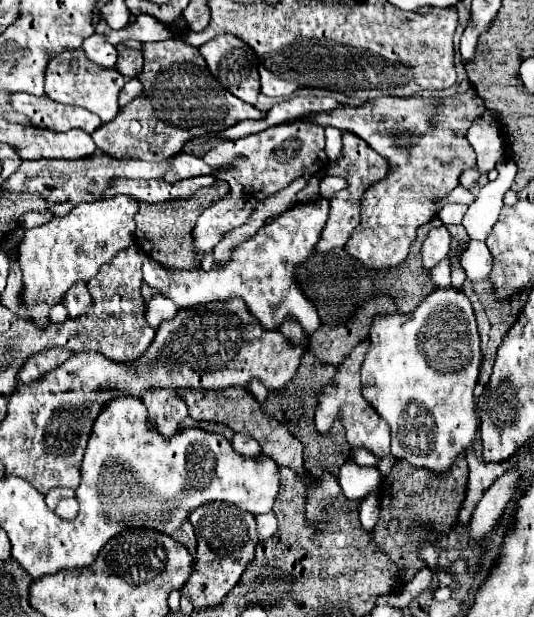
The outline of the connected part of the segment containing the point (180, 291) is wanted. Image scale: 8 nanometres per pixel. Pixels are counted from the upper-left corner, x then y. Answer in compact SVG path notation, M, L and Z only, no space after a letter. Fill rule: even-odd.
M310 176L305 189L297 193L298 202L293 209L279 215L275 221L257 231L255 237L241 243L225 269L211 269L209 273L203 269L171 269L163 267L157 261L147 259L143 263L143 281L155 289L157 293L169 297L179 309L195 307L201 303L213 301L229 301L233 297L243 299L249 313L257 317L261 327L279 329L285 319L297 319L307 335L313 335L321 325L320 317L311 301L298 288L295 281L295 269L309 255L315 253L315 245L321 237L321 231L329 217L329 203L326 198L319 199L319 182L317 176ZM311 202L313 203L306 203Z

